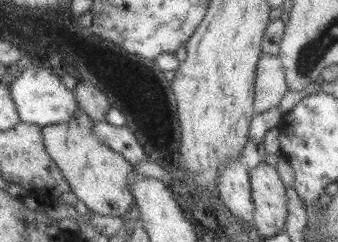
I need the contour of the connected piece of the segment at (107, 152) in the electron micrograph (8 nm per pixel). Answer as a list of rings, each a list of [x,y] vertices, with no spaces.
[[[81,108],[67,122],[44,126],[41,130],[48,155],[67,179],[76,198],[83,201],[89,210],[100,215],[121,216],[135,205],[129,176],[135,165],[96,137],[93,119]]]

